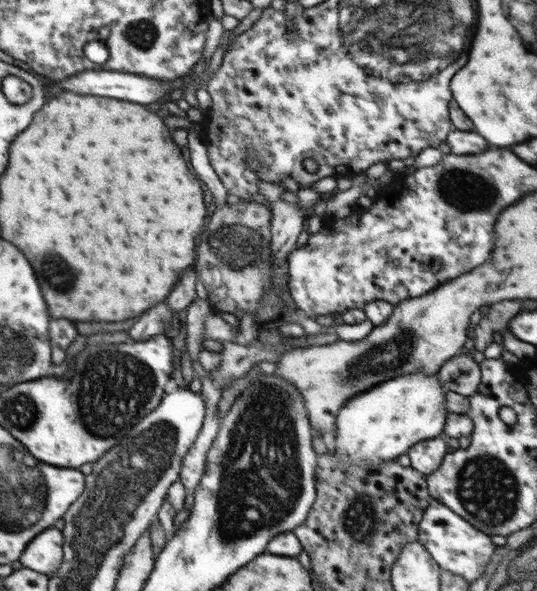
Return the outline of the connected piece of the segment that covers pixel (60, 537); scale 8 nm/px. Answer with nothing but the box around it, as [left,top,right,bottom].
[20,528,65,575]

